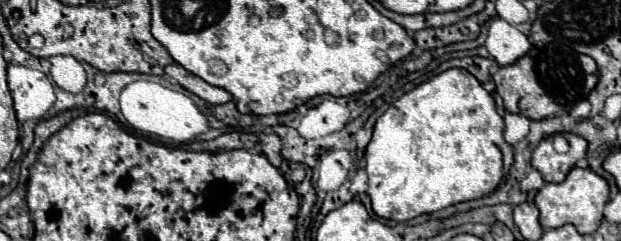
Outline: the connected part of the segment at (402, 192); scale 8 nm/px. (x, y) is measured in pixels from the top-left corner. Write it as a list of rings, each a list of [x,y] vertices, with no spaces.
[[[447,69],[439,75],[435,75],[433,79],[421,83],[419,87],[415,87],[413,91],[405,93],[403,97],[399,97],[375,123],[375,131],[373,131],[373,139],[369,141],[367,145],[367,171],[368,175],[368,189],[367,194],[371,197],[371,205],[373,205],[373,211],[375,215],[383,217],[383,219],[393,219],[393,221],[407,221],[407,219],[413,219],[421,213],[433,213],[433,211],[439,211],[439,209],[445,209],[449,205],[455,205],[455,203],[461,203],[461,201],[469,201],[469,199],[479,199],[487,193],[491,193],[503,179],[503,157],[501,157],[501,151],[499,151],[499,145],[503,145],[503,117],[497,113],[495,109],[495,101],[493,97],[481,87],[481,83],[465,69]]]

